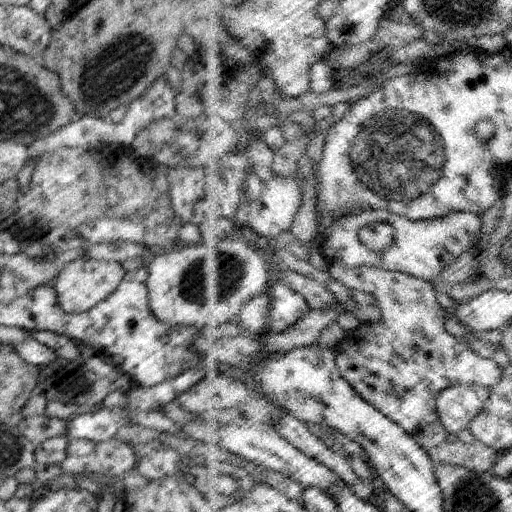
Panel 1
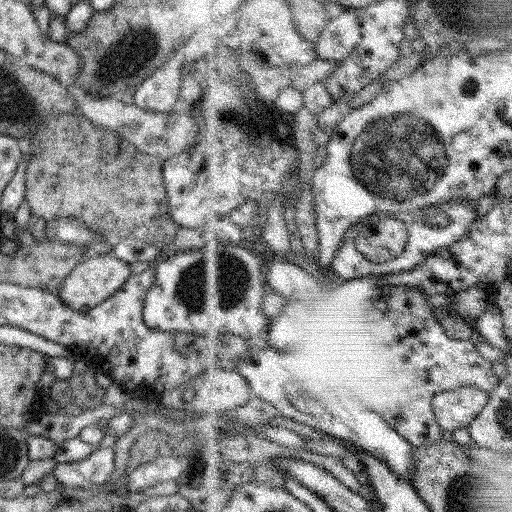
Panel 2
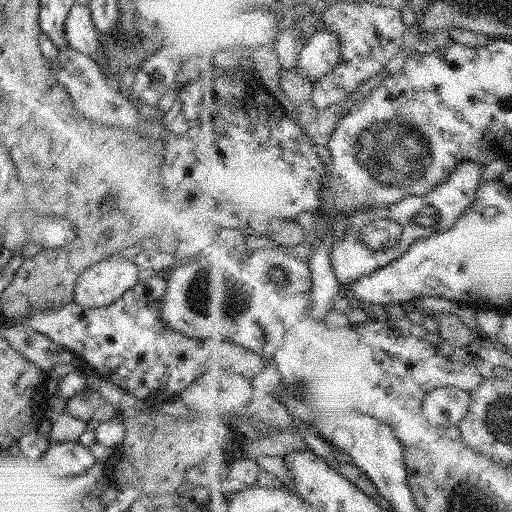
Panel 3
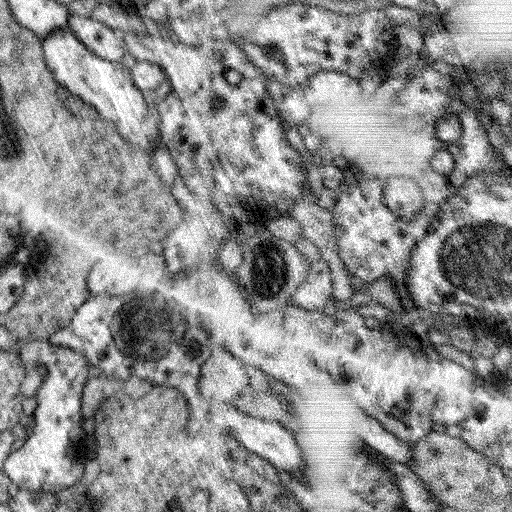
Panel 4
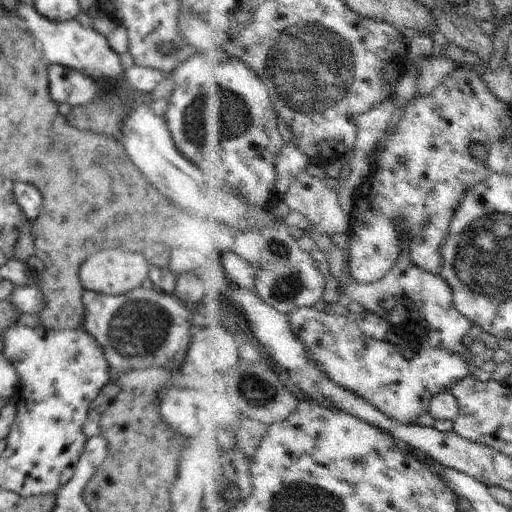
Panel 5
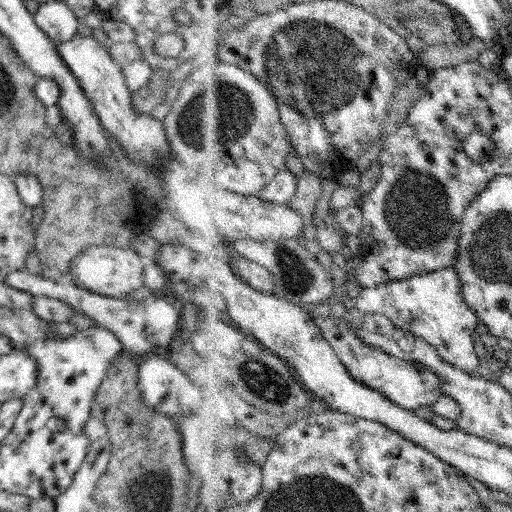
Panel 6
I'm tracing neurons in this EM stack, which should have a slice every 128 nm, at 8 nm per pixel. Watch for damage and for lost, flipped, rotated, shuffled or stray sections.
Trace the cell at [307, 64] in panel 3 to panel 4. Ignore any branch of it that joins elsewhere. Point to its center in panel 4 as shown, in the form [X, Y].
[334, 89]

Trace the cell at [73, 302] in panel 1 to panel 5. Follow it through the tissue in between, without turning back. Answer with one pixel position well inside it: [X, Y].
[117, 272]

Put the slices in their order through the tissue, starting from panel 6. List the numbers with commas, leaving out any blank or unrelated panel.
6, 5, 4, 3, 2, 1

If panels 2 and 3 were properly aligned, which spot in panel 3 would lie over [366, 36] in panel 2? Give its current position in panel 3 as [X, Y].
[362, 33]

